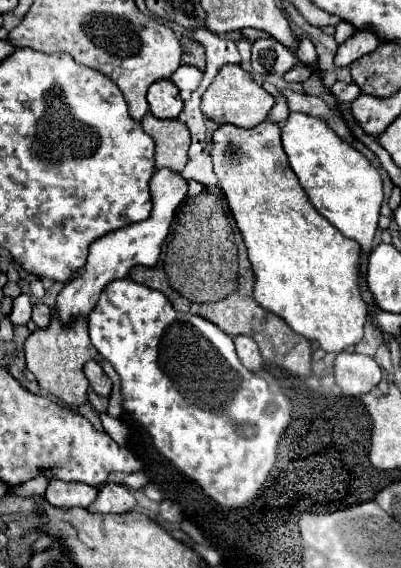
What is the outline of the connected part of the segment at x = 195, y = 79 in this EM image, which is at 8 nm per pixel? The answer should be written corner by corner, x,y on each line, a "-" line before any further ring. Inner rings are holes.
180,66
172,78
170,78
180,90
186,90
186,92
194,92
202,80
202,72
194,66

